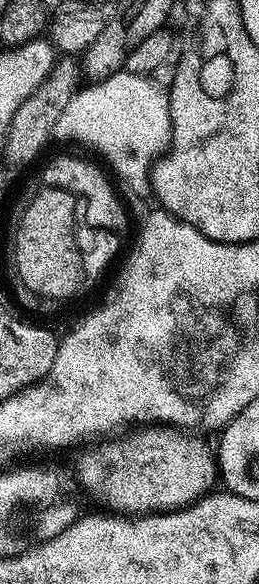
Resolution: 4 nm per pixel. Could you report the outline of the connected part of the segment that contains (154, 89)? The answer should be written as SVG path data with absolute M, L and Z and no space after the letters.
M125 71L113 73L102 81L79 88L72 103L68 103L60 119L56 119L53 140L79 141L80 144L95 149L114 168L115 178L118 176L134 193L149 194L152 189L152 170L158 159L170 148L170 94L149 76L141 77Z

